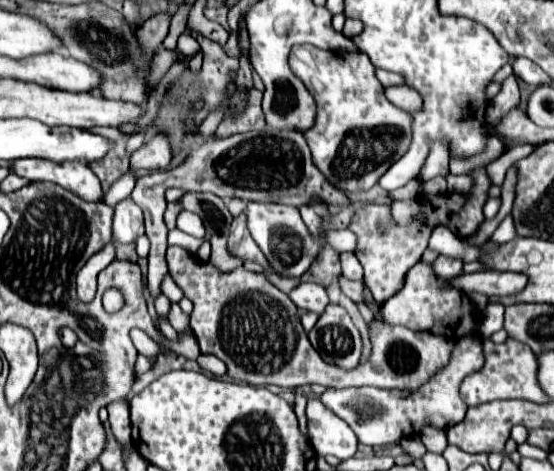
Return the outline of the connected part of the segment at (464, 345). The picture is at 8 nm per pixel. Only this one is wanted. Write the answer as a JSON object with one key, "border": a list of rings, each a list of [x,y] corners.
{"border":[[[462,337],[456,341],[450,363],[442,373],[436,373],[422,389],[416,391],[398,391],[398,389],[378,389],[378,387],[358,387],[358,389],[326,389],[320,401],[340,419],[344,419],[350,429],[356,433],[358,441],[370,447],[382,447],[396,443],[406,435],[418,435],[424,419],[438,429],[452,427],[460,423],[468,411],[468,405],[460,397],[460,383],[466,375],[482,369],[484,353],[480,337]]]}

